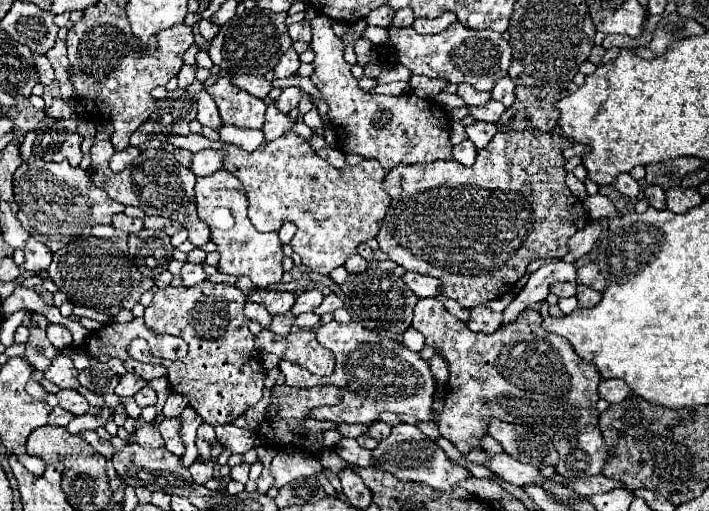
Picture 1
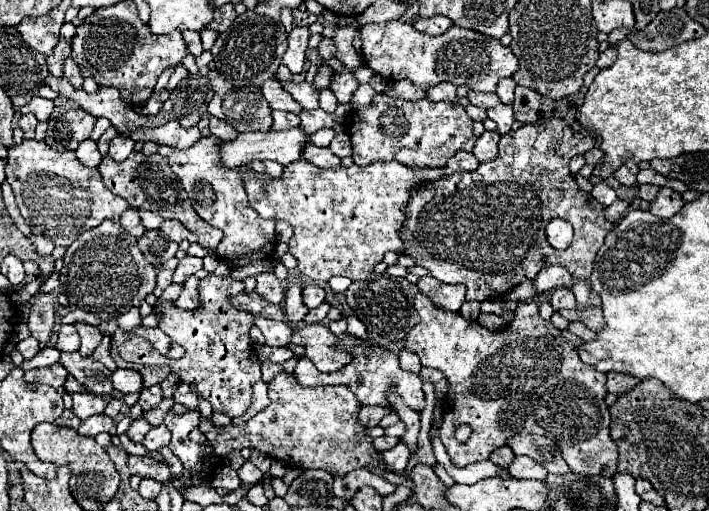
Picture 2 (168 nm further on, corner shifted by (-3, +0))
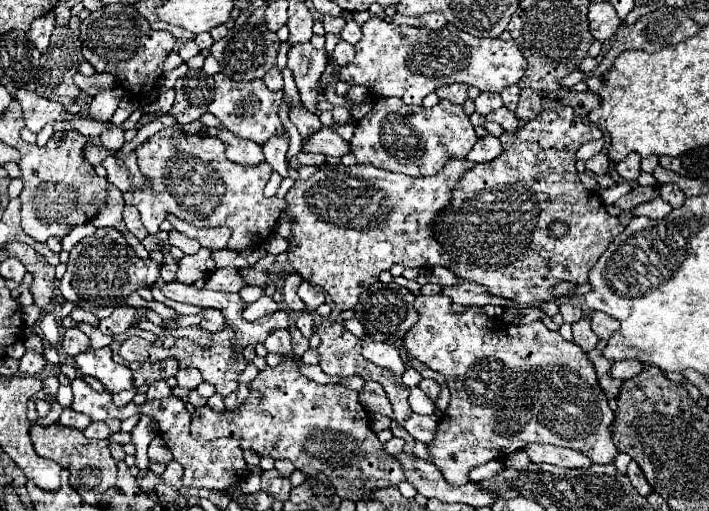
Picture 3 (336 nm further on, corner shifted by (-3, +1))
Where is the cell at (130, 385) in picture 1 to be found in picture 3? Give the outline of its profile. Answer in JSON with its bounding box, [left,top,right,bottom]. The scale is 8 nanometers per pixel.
[76,347,132,393]

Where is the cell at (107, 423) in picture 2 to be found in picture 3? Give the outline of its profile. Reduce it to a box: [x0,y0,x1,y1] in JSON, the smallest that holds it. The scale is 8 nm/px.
[84,419,120,439]

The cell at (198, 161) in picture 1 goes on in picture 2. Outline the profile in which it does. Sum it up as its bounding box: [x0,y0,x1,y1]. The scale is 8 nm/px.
[220,128,310,168]

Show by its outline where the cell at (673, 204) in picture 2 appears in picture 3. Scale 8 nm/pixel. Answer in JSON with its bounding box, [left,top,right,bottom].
[632,197,672,219]

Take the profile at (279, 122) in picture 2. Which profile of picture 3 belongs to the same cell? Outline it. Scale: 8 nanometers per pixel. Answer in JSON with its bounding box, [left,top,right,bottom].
[262,135,288,179]

